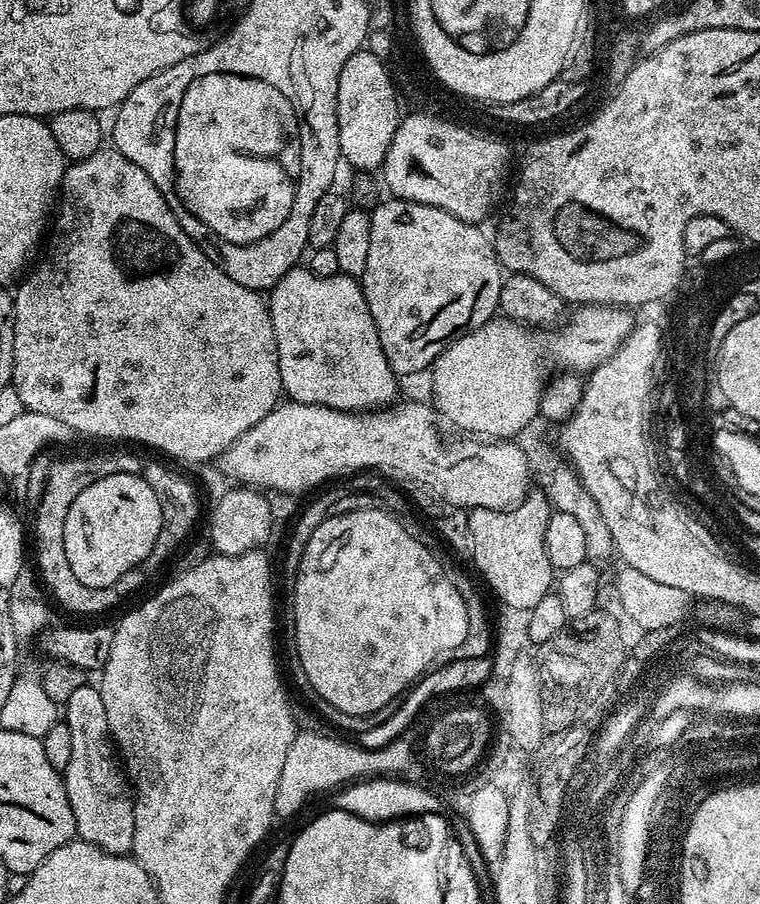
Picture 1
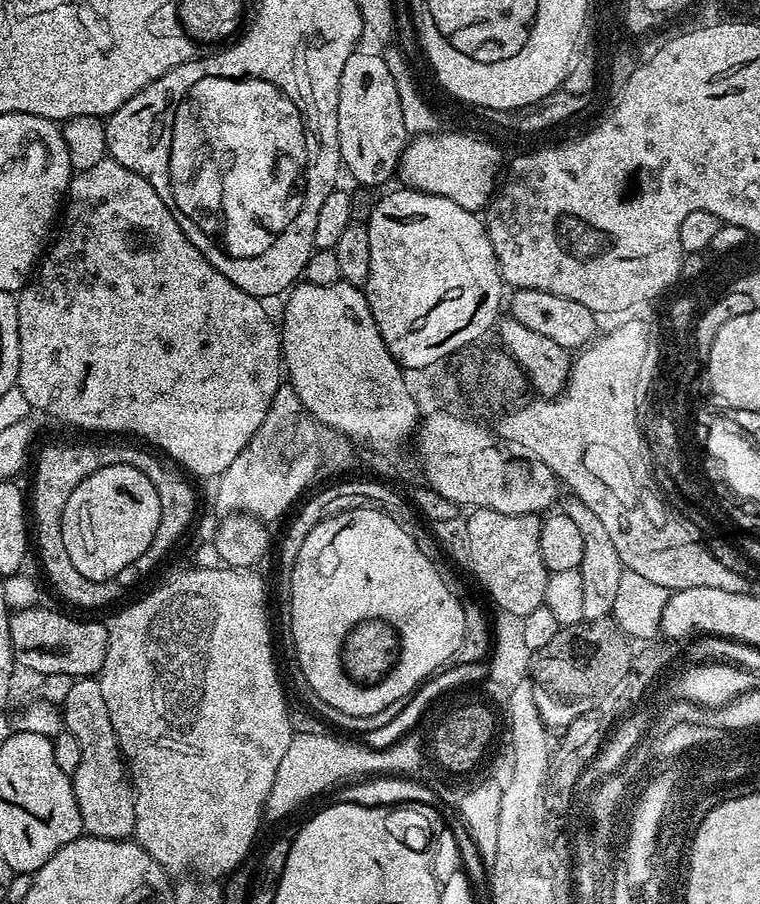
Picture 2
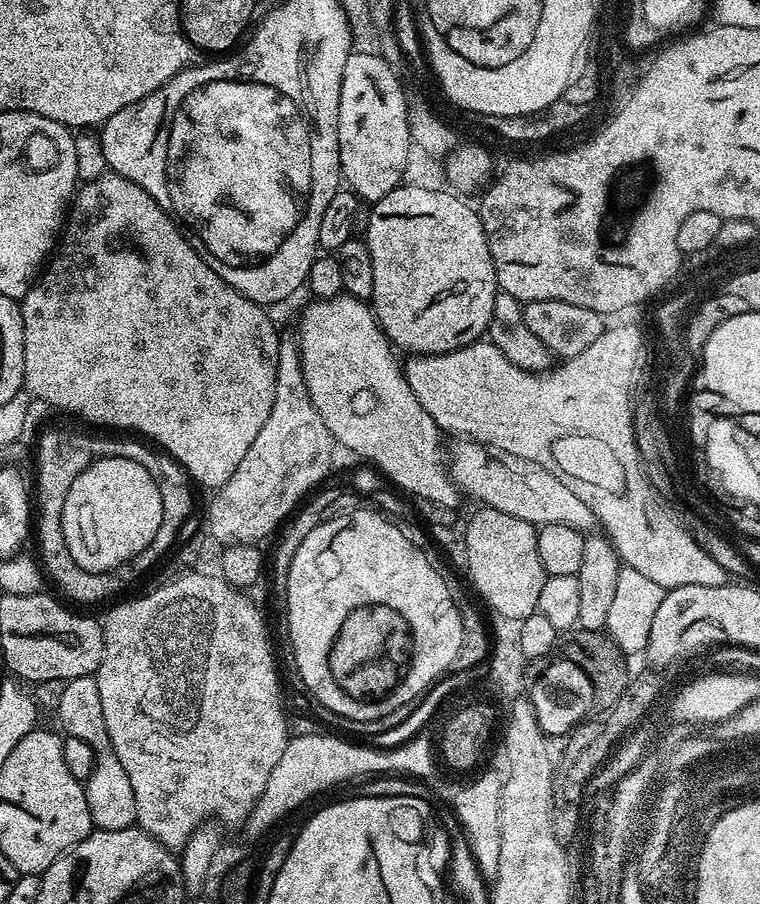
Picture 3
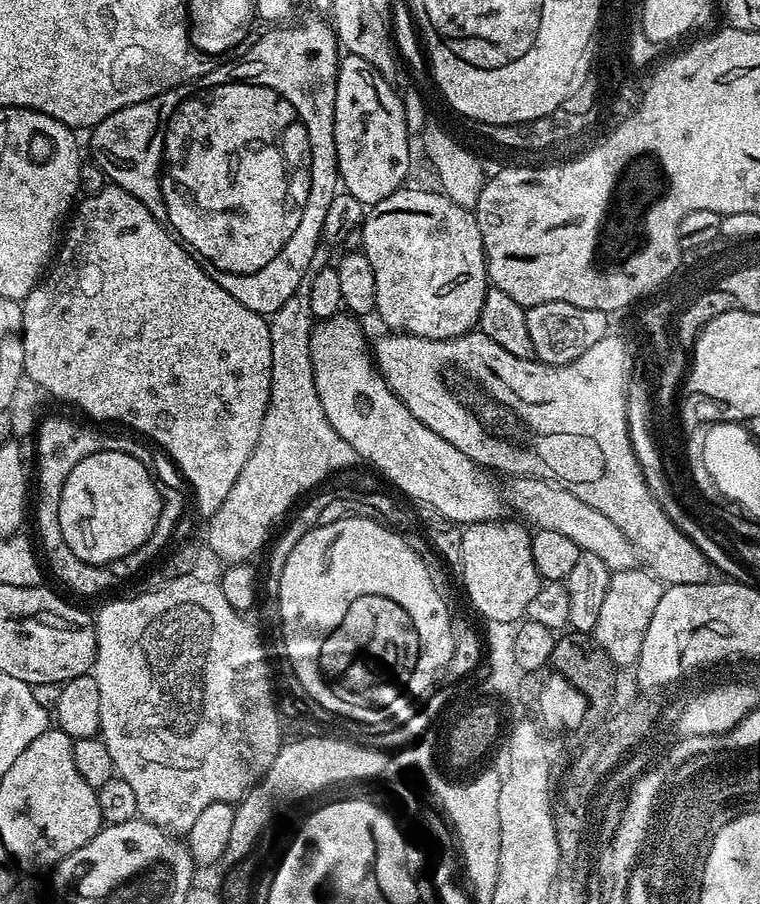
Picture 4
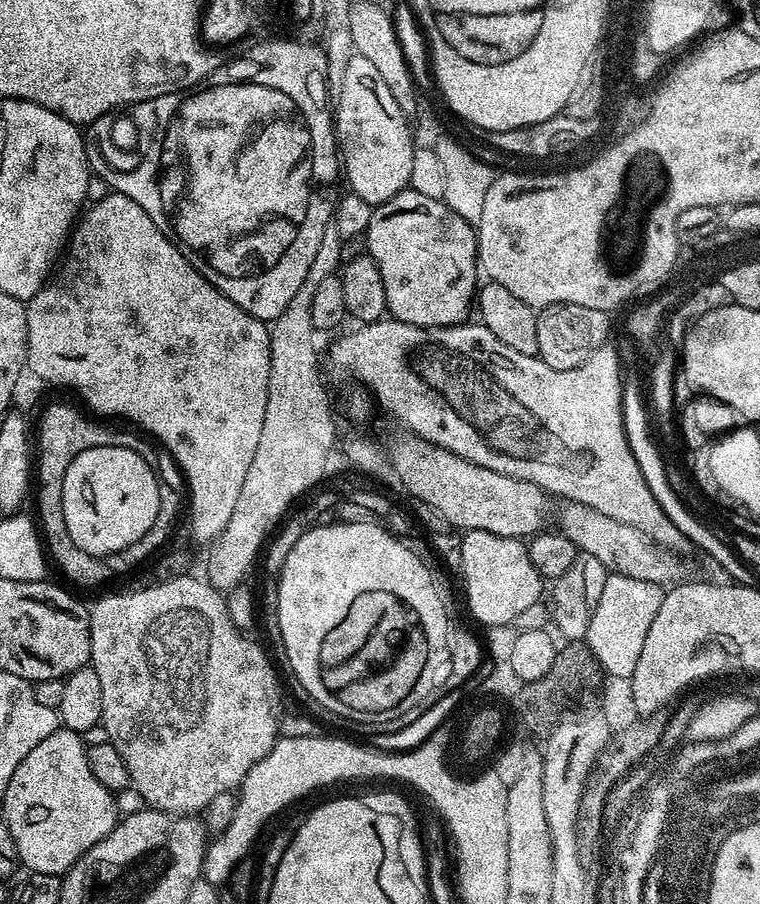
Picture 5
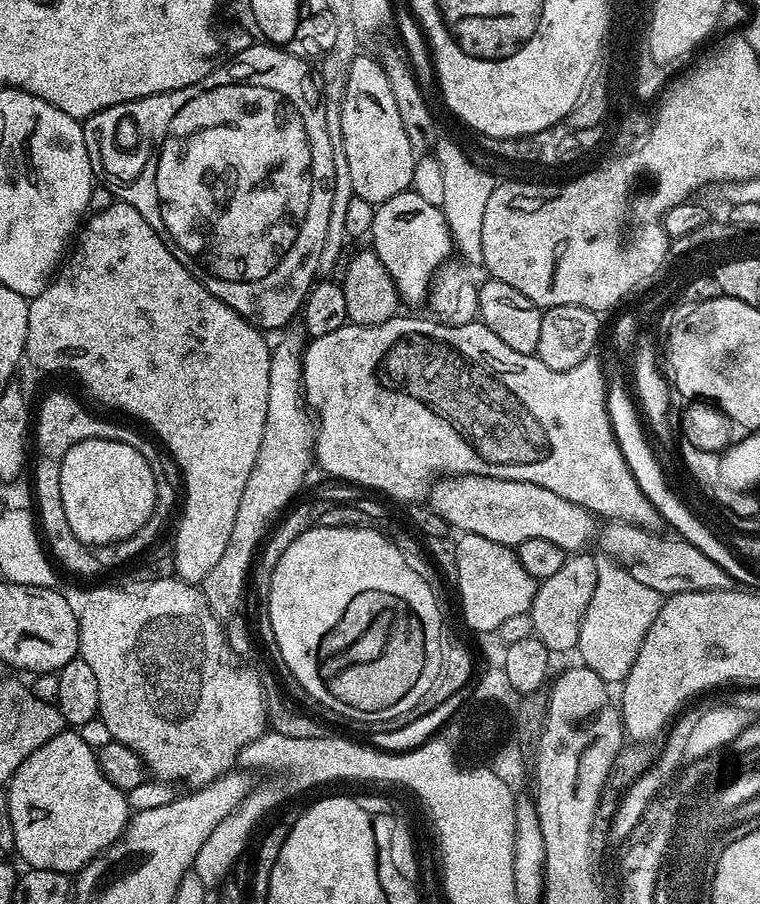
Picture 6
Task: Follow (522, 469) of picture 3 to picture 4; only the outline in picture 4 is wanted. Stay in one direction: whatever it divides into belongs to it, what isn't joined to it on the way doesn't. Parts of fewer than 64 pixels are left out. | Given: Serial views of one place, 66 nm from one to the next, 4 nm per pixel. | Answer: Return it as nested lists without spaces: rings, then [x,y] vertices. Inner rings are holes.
[[[517,476],[511,482],[511,507],[513,504],[525,516],[523,519],[529,525],[566,534],[566,538],[571,538],[574,546],[578,546],[581,552],[589,552],[602,558],[611,573],[637,567],[635,546],[630,538],[626,538],[626,534],[622,534],[622,530],[618,530],[618,526],[614,526],[614,522],[610,522],[610,518],[606,518],[606,514],[602,514],[602,510],[594,510],[594,506],[586,506],[582,498],[578,498],[568,489],[547,480],[537,480],[534,476]]]

